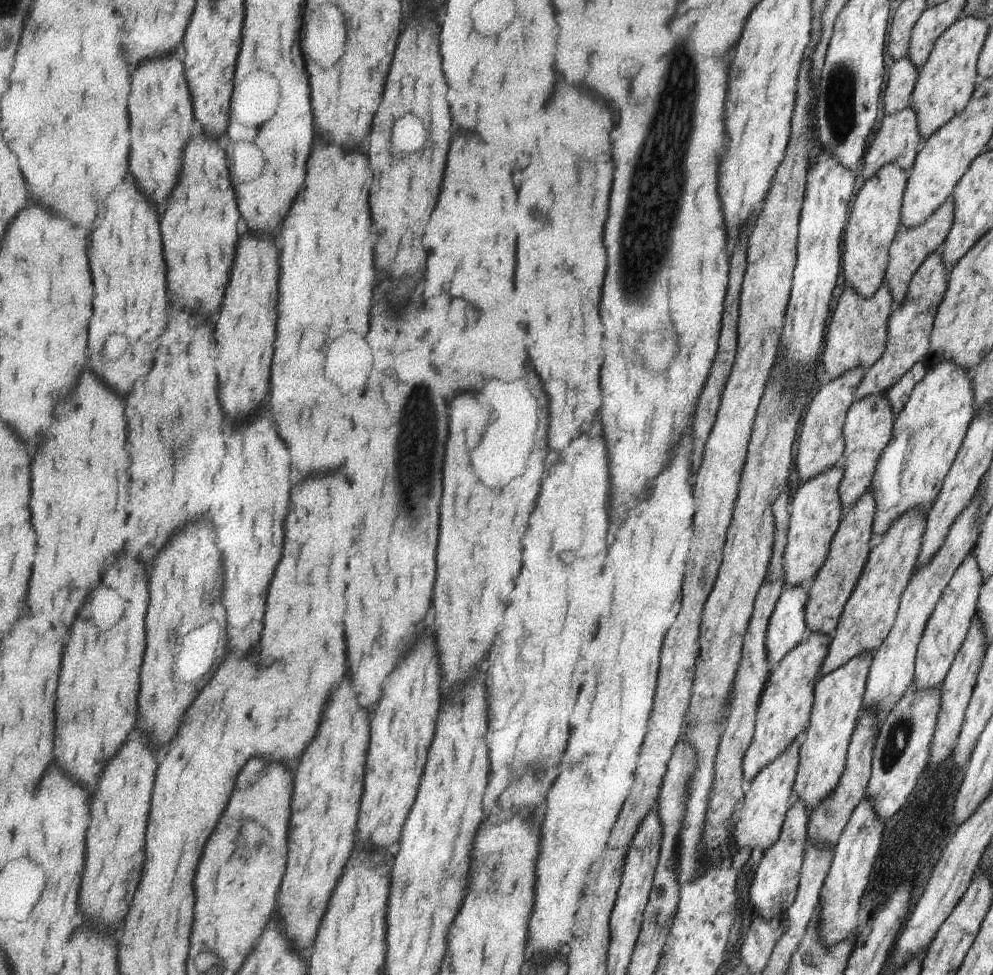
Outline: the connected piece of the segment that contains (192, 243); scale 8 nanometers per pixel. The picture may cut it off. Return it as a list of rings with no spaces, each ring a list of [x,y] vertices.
[[[201,132],[189,140],[185,148],[183,176],[179,176],[179,184],[163,216],[163,240],[167,244],[167,264],[171,264],[171,276],[167,276],[171,290],[175,292],[175,300],[185,300],[197,314],[201,308],[211,314],[223,302],[239,240],[239,222],[241,212],[231,184],[227,152],[213,136]]]

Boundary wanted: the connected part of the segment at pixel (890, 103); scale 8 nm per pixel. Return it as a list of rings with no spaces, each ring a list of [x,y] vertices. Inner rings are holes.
[[[907,57],[891,62],[882,101],[884,116],[901,112],[910,105],[917,74]]]

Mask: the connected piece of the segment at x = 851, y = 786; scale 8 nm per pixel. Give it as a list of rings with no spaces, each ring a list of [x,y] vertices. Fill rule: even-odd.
[[[865,710],[856,720],[855,728],[846,748],[846,757],[844,769],[837,781],[837,786],[829,792],[827,798],[823,798],[816,808],[808,811],[808,820],[806,824],[807,840],[813,840],[819,848],[829,848],[834,846],[847,822],[851,812],[865,794],[865,788],[869,780],[871,772],[871,754],[873,752],[873,744],[878,735],[877,722],[873,716],[873,710]]]

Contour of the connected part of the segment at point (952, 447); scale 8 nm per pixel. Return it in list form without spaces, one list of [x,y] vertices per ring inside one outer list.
[[[941,360],[915,384],[907,402],[894,416],[891,436],[879,454],[869,484],[875,501],[873,540],[883,536],[901,514],[911,510],[926,513],[937,498],[973,416],[970,378],[970,372]]]

